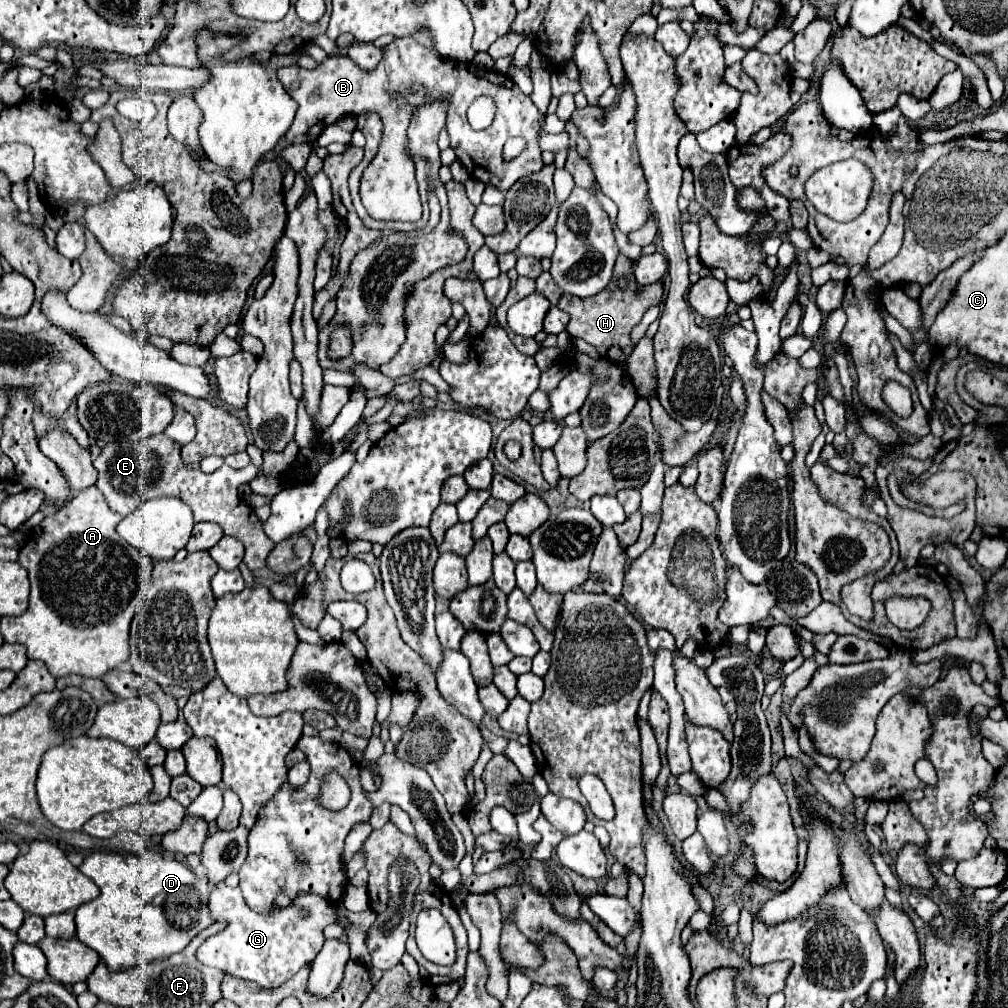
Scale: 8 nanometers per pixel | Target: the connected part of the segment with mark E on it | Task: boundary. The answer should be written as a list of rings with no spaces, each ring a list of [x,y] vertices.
[[[164,434],[150,436],[148,444],[110,442],[102,448],[102,454],[92,460],[94,468],[98,470],[96,488],[104,494],[108,506],[122,516],[132,514],[142,502],[152,498],[180,498],[192,508],[196,522],[216,522],[220,524],[224,534],[234,536],[244,544],[244,562],[252,572],[264,568],[268,554],[274,548],[274,542],[264,534],[262,522],[254,516],[252,508],[238,494],[238,486],[244,482],[252,482],[260,474],[260,470],[254,464],[248,464],[240,470],[224,464],[214,474],[204,474],[200,468],[192,468],[182,462],[180,448],[182,446],[178,442],[164,438]]]

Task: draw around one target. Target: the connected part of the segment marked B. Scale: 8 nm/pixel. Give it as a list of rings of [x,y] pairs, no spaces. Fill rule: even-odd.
[[[396,38],[392,44],[384,46],[384,58],[378,68],[370,74],[358,70],[358,66],[348,56],[330,56],[314,70],[304,70],[300,66],[278,68],[278,80],[286,92],[298,102],[298,112],[294,126],[286,132],[286,144],[314,144],[322,130],[334,124],[342,116],[356,116],[362,112],[378,112],[382,116],[383,137],[376,158],[365,168],[360,180],[359,194],[374,220],[400,220],[418,222],[422,218],[422,206],[418,196],[416,166],[408,152],[408,130],[410,116],[416,106],[448,98],[448,134],[450,148],[456,152],[458,160],[464,164],[472,178],[492,184],[500,190],[508,190],[524,174],[542,168],[542,156],[538,148],[538,130],[542,128],[542,114],[522,90],[496,70],[480,70],[470,62],[456,62],[450,58],[440,58],[438,54],[426,50],[412,38]],[[478,96],[490,96],[496,102],[494,122],[486,130],[474,130],[468,124],[466,110]],[[522,136],[528,146],[526,152],[514,160],[504,160],[502,146],[508,138]]]

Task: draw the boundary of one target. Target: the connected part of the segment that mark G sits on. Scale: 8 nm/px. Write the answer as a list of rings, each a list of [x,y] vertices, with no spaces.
[[[216,886],[210,892],[210,916],[226,920],[226,928],[210,936],[198,948],[198,958],[206,966],[252,980],[262,988],[276,988],[292,978],[306,962],[312,962],[324,944],[324,928],[336,922],[332,904],[318,894],[298,894],[290,906],[274,908],[268,914],[254,912],[244,900],[239,887]]]

